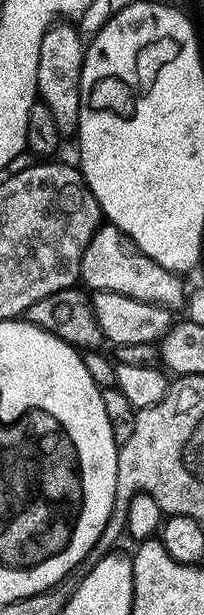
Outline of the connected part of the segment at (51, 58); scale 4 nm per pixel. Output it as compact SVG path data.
M54 24L42 36L42 48L38 48L38 88L36 93L39 101L50 108L54 115L54 124L58 124L61 135L68 136L68 133L80 129L80 81L82 80L82 64L84 63L84 52L86 49L85 39L80 39L80 34L72 24Z

